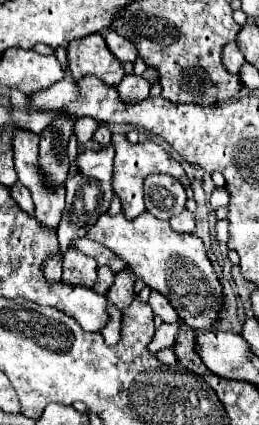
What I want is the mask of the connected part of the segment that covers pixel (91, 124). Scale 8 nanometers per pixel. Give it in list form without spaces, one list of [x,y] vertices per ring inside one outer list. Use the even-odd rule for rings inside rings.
[[[90,117],[77,118],[74,132],[77,133],[79,143],[87,143],[93,139],[93,133],[97,129],[97,121]]]

